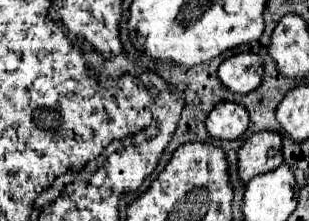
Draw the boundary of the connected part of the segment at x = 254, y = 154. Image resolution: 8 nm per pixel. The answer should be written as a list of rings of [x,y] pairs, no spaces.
[[[261,130],[245,140],[239,150],[239,176],[243,182],[249,182],[253,176],[271,172],[283,162],[283,140],[279,132]]]

